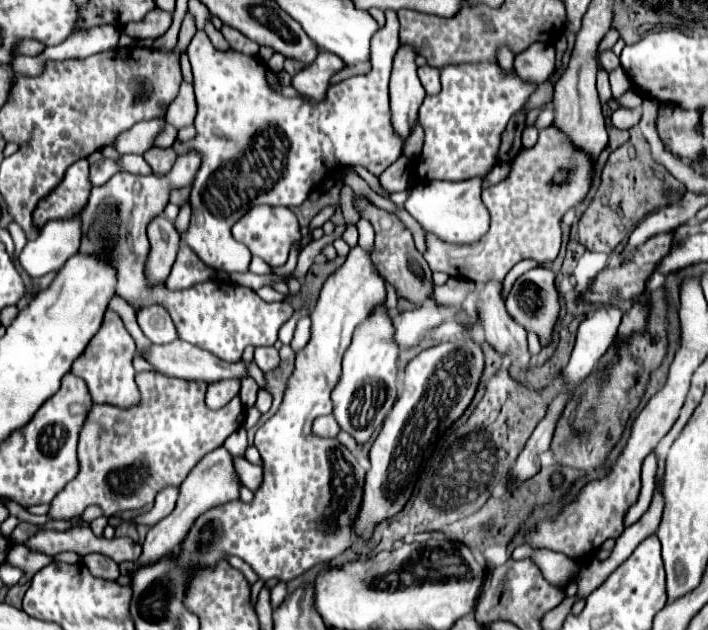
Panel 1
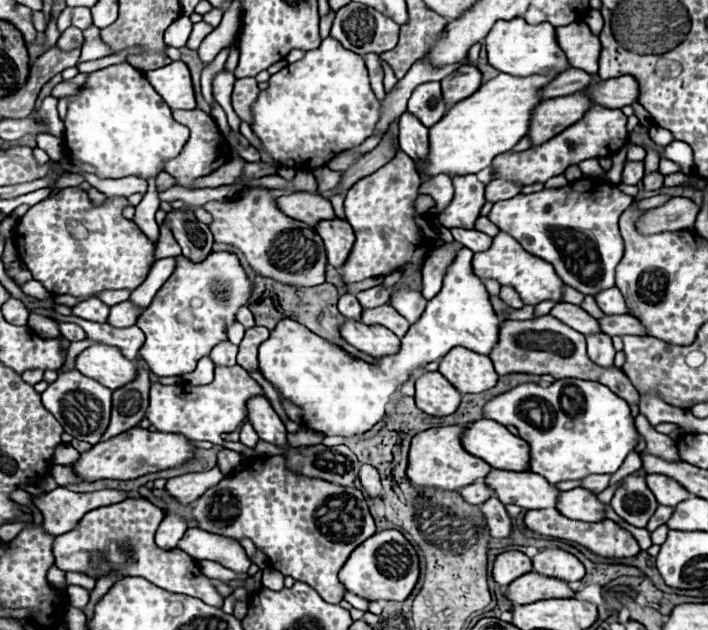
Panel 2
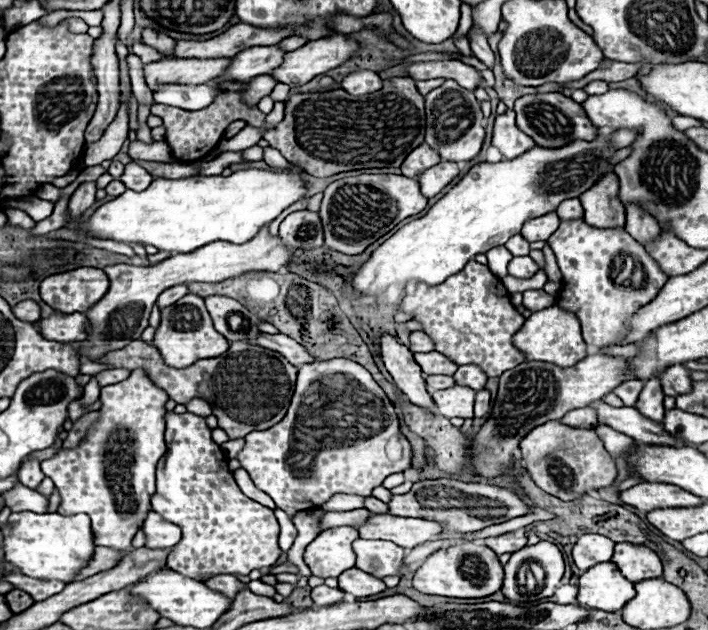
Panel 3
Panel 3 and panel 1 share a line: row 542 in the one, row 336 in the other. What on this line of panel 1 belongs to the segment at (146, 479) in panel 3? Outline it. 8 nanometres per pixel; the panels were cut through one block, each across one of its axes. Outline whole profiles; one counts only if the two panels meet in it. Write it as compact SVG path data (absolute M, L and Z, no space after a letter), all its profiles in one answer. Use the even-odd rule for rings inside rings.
M108 310L100 332L90 340L90 344L86 346L82 356L76 358L70 372L74 376L80 376L88 384L88 390L96 404L116 404L116 406L126 408L126 406L136 404L136 400L140 400L138 388L134 382L134 374L136 374L136 370L132 366L134 354L136 354L136 344L134 344L132 336L124 328L120 316L116 312Z

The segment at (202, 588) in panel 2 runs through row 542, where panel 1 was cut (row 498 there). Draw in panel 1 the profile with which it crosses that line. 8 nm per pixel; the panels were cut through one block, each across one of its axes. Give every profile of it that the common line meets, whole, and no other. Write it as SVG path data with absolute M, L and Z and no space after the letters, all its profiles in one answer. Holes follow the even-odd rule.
M138 372L136 384L140 390L140 402L136 406L92 406L78 442L80 470L50 502L48 516L52 520L80 516L90 504L100 506L106 518L116 512L140 510L154 504L162 488L178 488L200 458L220 448L224 440L244 424L246 408L240 396L234 396L220 410L210 410L204 402L208 384L202 380L180 380L160 372Z

